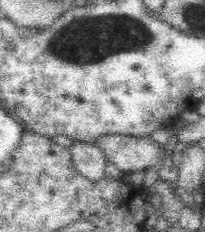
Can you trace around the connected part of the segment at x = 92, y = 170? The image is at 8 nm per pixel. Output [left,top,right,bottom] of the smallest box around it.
[66,140,107,179]

